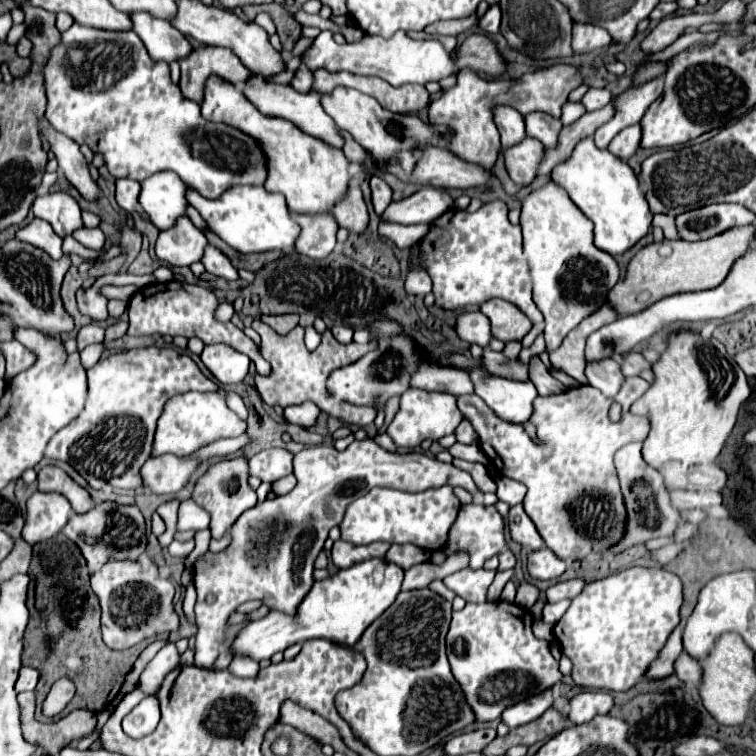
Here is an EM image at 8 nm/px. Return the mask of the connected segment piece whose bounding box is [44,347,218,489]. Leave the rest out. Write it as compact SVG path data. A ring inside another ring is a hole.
M148 347L114 353L88 369L88 401L82 413L52 437L44 457L70 463L92 489L102 489L104 483L138 489L142 487L138 471L150 457L156 421L166 401L178 393L216 389L218 385L176 349Z

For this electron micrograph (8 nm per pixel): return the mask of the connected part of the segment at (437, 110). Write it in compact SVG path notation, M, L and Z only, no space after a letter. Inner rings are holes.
M554 65L548 69L538 69L534 73L524 73L520 79L504 81L504 79L482 79L476 71L464 69L458 73L458 81L454 87L444 89L442 97L430 103L432 125L450 125L456 129L456 137L448 141L450 151L460 155L466 161L480 163L490 169L496 157L502 151L500 133L494 125L494 107L508 105L514 107L520 115L528 115L534 111L548 113L552 117L560 117L560 109L568 99L568 93L580 85L580 75L570 65Z

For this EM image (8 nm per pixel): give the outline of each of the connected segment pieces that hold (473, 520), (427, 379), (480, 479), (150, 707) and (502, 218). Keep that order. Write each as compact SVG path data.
M472 503L472 505L464 505L460 509L458 519L454 521L454 525L452 525L450 533L448 533L448 543L444 547L444 553L446 553L446 557L450 557L450 555L454 555L458 551L464 551L470 557L468 567L470 569L482 569L484 563L490 557L498 555L504 549L506 549L506 537L504 537L504 521L502 521L500 513L494 507Z
M429 361L420 363L420 369L412 375L410 385L420 387L420 389L428 389L428 391L452 393L454 397L474 393L474 383L468 373L442 365L434 365Z
M454 459L452 465L458 467L458 469L468 471L482 493L486 493L486 491L496 491L496 483L492 481L492 477L488 475L488 471L486 471L486 467L484 467L482 463L470 463L470 461L464 461L464 459Z
M146 693L146 699L140 701L122 721L122 729L128 737L142 739L150 735L161 718L159 702L154 693Z
M490 201L474 213L466 209L446 211L430 223L424 239L410 249L410 261L432 277L432 293L442 309L460 311L500 297L514 303L534 325L544 323L542 313L532 301L530 273L526 261L522 261L520 227L508 221L508 205L504 201Z

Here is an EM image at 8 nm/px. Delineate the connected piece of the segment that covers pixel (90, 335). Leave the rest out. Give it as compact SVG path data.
M90 323L80 329L80 333L78 333L76 339L78 339L78 349L84 349L86 345L90 345L91 343L103 343L105 329L98 327L96 323Z

